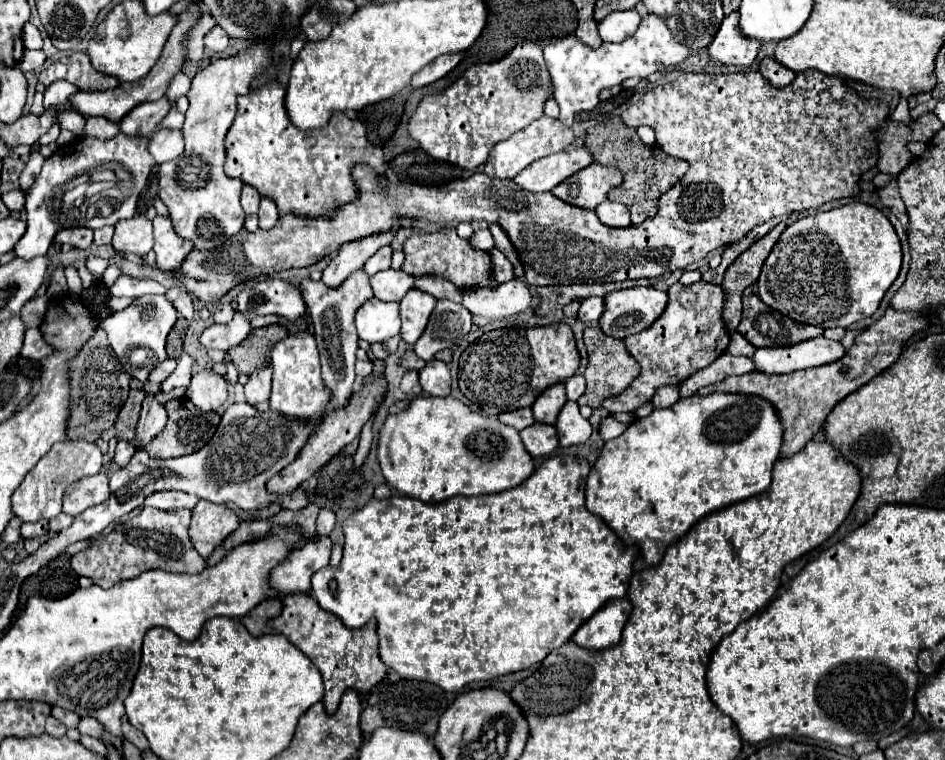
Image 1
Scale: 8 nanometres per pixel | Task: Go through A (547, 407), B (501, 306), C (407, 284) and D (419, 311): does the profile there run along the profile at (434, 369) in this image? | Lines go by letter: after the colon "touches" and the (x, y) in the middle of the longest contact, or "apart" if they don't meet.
A: apart
B: apart
C: apart
D: apart

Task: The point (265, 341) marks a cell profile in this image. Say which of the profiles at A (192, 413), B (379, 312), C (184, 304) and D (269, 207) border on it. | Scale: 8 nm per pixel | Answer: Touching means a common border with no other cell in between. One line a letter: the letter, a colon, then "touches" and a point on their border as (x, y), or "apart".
A: apart
B: apart
C: apart
D: apart

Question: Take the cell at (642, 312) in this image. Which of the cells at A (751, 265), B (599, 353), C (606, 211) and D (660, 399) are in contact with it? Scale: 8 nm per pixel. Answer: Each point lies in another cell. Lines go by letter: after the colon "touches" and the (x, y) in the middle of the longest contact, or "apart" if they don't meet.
A: apart
B: touches (608, 335)
C: apart
D: apart

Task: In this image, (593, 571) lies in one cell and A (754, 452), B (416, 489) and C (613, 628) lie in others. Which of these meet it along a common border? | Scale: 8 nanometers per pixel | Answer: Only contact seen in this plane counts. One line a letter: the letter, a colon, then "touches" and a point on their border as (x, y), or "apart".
A: touches (603, 519)
B: touches (463, 495)
C: touches (595, 613)

